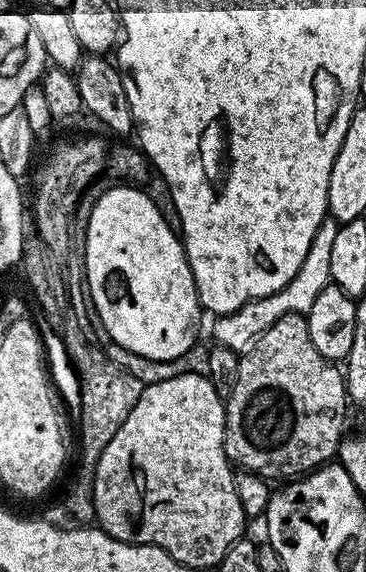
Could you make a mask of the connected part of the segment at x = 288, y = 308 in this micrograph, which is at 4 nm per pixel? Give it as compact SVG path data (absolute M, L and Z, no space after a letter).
M324 222L320 230L316 230L316 238L308 250L306 264L300 266L298 279L290 283L290 287L280 290L275 296L265 296L252 304L245 304L241 312L234 312L232 315L219 319L218 338L219 345L226 345L236 353L241 353L244 346L251 343L252 338L262 335L262 332L268 326L272 326L274 320L279 320L283 312L300 312L305 314L312 310L314 293L317 289L328 286L332 281L330 279L330 247L336 243L336 234L339 225L334 222Z

